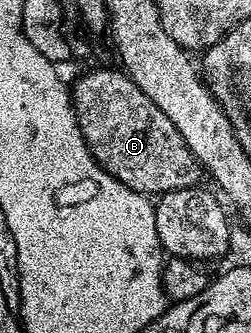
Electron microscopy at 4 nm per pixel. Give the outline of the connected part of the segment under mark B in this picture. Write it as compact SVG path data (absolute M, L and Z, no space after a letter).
M114 69L91 70L70 87L79 127L95 161L138 194L158 196L177 188L200 185L199 162L173 120L137 88L130 75Z

